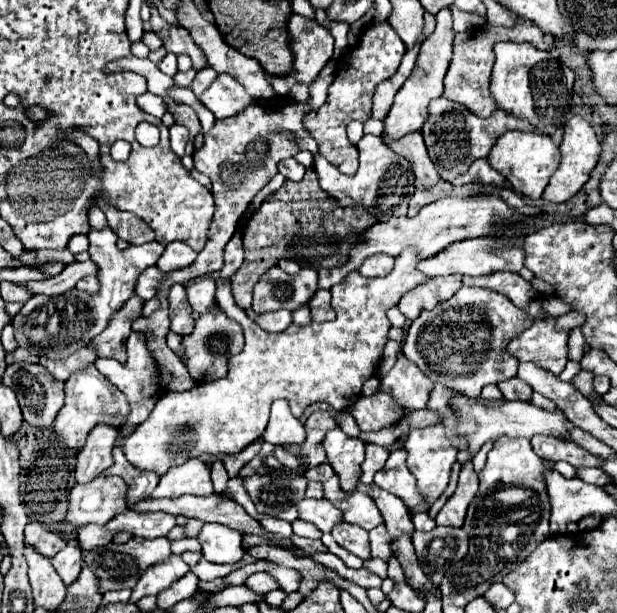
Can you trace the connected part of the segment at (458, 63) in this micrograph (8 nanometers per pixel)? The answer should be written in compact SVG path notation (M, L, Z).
M518 18L518 22L512 28L496 26L492 30L477 29L470 30L470 32L456 33L456 38L454 38L454 56L452 56L450 68L448 68L446 78L444 78L444 84L446 84L444 96L448 100L460 102L472 114L482 116L482 118L488 118L496 110L496 104L492 100L492 94L490 94L488 86L490 86L490 74L492 74L492 66L494 66L492 48L498 42L530 42L538 50L550 50L544 32L536 24L532 24L532 22L524 20L524 18Z

